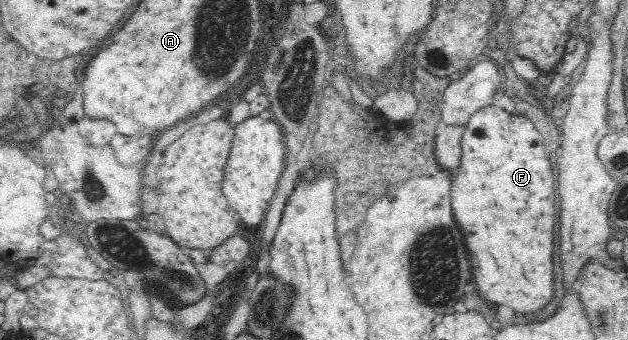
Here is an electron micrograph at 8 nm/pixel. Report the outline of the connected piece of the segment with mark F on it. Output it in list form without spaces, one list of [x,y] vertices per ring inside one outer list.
[[[489,105],[470,116],[461,137],[461,164],[452,175],[452,208],[457,223],[463,227],[473,279],[483,299],[493,305],[509,307],[519,315],[533,317],[555,299],[555,196],[556,181],[551,169],[552,157],[547,143],[552,135],[522,113],[513,115],[503,108]]]

